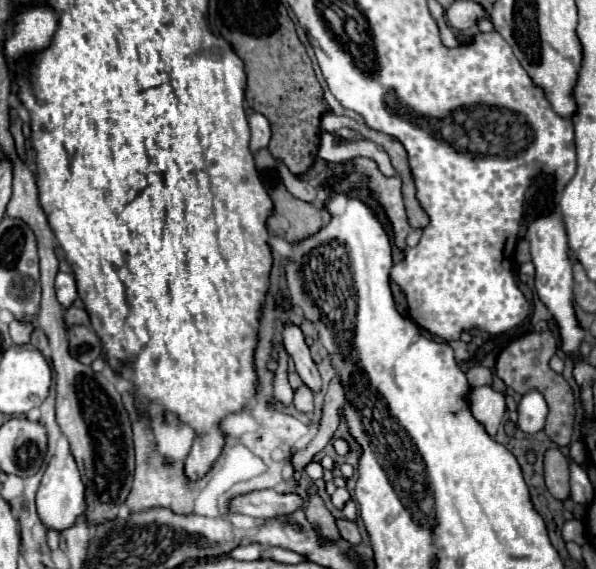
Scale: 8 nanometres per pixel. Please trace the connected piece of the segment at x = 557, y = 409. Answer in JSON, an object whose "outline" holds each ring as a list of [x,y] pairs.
{"outline":[[[530,332],[514,340],[506,350],[502,350],[502,354],[496,360],[496,370],[498,370],[498,376],[504,380],[504,384],[512,388],[516,394],[526,394],[530,390],[540,390],[544,394],[550,406],[550,414],[546,418],[544,430],[558,446],[568,446],[572,436],[572,426],[574,426],[576,402],[574,402],[574,392],[570,384],[548,366],[548,360],[556,352],[556,348],[558,348],[556,338],[550,332]]]}

